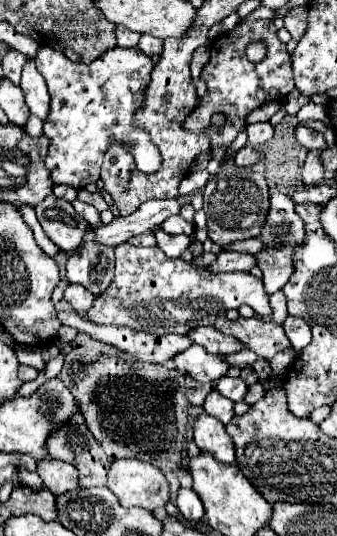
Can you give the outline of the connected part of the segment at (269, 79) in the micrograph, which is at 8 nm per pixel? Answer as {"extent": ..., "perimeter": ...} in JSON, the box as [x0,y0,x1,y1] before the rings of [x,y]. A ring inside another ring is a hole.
{"extent":[182,20,294,150],"perimeter":[[[272,20],[240,22],[234,30],[214,38],[208,50],[210,50],[210,60],[200,74],[208,86],[208,96],[198,98],[198,110],[194,110],[194,114],[190,114],[190,118],[186,118],[182,126],[184,130],[190,132],[210,134],[210,146],[214,150],[214,148],[228,146],[238,136],[238,132],[246,128],[246,118],[252,110],[272,100],[278,102],[284,100],[294,88],[294,76],[292,76],[292,64],[286,52],[286,44],[280,42],[278,30],[272,24]],[[254,40],[266,44],[266,58],[262,62],[250,62],[246,58],[246,48]],[[214,112],[224,112],[226,116],[226,126],[222,126],[222,130],[214,130],[210,124]]]}

